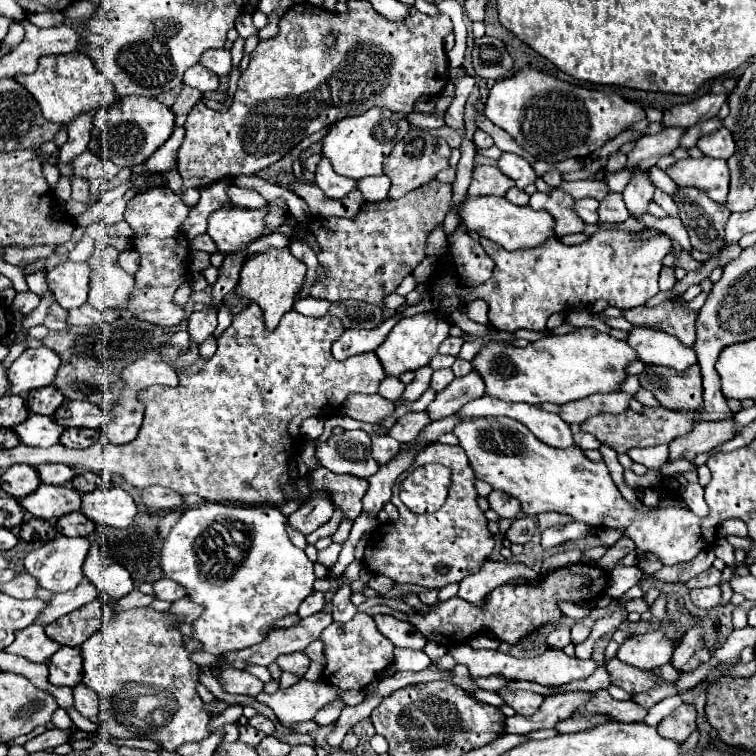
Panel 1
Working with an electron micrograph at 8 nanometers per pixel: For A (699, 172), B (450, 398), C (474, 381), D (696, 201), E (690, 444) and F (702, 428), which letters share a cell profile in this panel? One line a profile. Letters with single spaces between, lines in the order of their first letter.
A
B C
D
E F

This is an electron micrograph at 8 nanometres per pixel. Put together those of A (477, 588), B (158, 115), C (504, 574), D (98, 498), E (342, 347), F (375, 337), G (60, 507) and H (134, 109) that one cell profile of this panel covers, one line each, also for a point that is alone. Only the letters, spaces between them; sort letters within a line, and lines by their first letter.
A C
B H
D
E F
G

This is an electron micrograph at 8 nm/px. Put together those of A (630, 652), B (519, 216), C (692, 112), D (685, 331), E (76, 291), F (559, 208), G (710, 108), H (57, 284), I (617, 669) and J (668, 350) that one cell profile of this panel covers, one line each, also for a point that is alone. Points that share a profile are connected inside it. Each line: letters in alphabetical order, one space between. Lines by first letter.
A
B
C G
D
E H
F
I
J

